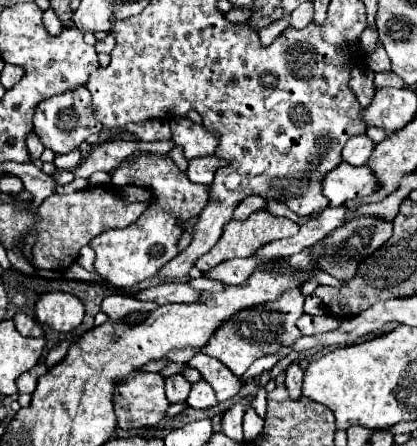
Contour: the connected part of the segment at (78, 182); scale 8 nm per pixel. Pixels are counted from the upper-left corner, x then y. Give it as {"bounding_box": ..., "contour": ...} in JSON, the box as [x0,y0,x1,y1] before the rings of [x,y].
{"bounding_box":[55,178,89,194],"contour":[[[75,178],[71,183],[66,185],[59,185],[55,193],[71,194],[89,187],[88,179]]]}

